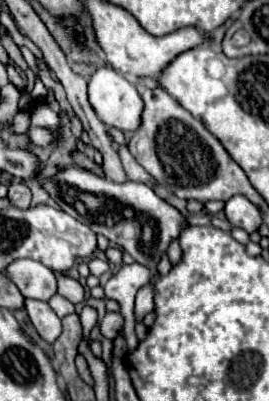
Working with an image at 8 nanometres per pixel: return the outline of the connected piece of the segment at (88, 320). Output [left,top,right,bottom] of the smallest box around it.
[79,305,97,339]

